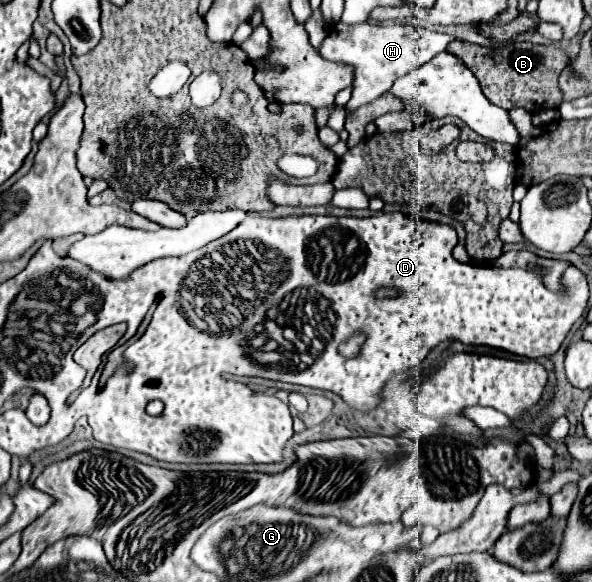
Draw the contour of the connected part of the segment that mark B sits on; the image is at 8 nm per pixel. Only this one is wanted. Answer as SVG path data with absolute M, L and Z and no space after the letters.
M452 40L446 52L460 56L460 60L464 60L464 66L468 66L472 74L478 78L484 96L492 104L504 110L524 108L530 114L536 114L548 108L558 108L562 102L558 76L570 62L570 56L564 48L556 44L544 46L544 44L530 44L530 42L514 42L502 48L486 48L478 44Z

